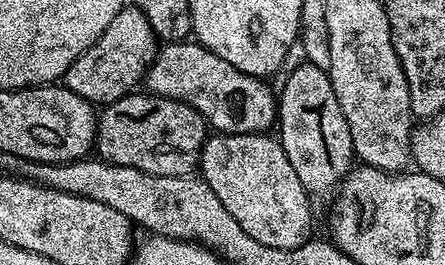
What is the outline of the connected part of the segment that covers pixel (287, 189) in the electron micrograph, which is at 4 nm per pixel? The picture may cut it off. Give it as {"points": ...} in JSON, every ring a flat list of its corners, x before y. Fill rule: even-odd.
{"points":[[263,132,258,134,211,134,200,151,198,171,200,177,210,185,210,189,218,194,218,199,229,210,238,225,262,245,276,249,298,249,298,245,307,243,313,238,313,200,302,185,302,181,298,181,298,173,294,173,294,165,290,165,289,158,286,157,277,138]]}

